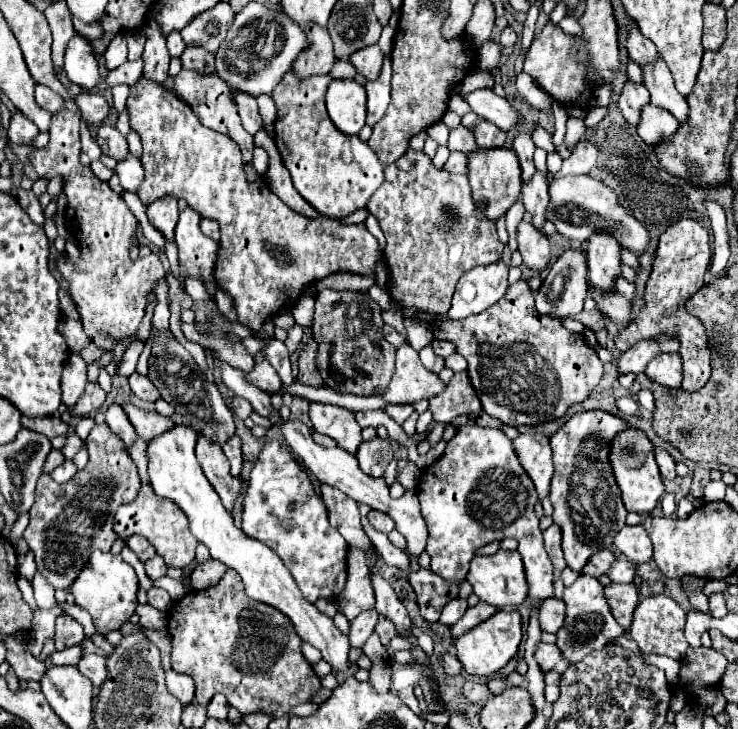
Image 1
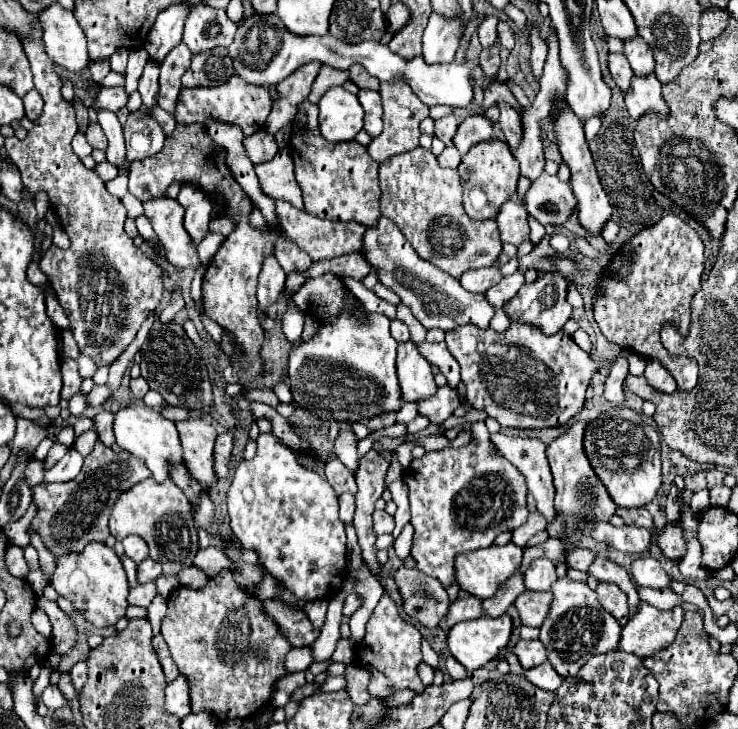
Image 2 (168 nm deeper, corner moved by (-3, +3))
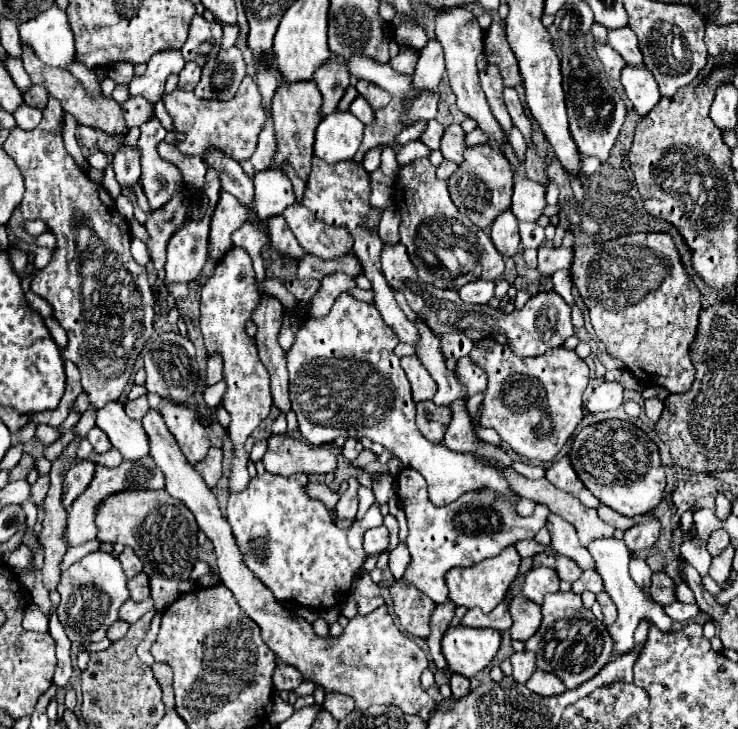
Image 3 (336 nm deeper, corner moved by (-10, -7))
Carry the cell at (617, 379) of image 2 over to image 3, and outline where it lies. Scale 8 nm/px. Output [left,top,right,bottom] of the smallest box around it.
[584,382,624,414]

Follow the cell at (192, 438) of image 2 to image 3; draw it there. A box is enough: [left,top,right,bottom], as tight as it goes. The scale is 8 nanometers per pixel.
[160,402,210,462]

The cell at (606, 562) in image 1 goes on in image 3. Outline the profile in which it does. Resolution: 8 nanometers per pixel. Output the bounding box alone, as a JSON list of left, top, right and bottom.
[556,554,582,582]

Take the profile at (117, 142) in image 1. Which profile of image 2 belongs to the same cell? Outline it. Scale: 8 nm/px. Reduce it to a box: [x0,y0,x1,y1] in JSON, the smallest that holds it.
[85,124,107,150]

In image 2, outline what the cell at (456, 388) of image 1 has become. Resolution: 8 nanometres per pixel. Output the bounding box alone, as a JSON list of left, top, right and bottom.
[417,386,461,424]

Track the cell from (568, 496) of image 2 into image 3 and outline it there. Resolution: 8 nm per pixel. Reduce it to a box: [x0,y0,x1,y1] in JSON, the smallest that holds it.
[546,456,600,508]

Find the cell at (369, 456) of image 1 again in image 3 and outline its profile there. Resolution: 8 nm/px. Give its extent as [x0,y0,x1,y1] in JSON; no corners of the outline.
[372,474,396,504]

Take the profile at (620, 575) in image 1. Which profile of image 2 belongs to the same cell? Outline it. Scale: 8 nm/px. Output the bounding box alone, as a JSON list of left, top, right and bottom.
[589,556,639,612]

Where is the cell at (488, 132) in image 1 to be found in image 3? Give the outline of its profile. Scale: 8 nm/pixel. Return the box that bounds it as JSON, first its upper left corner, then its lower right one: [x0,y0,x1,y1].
[440,124,464,164]

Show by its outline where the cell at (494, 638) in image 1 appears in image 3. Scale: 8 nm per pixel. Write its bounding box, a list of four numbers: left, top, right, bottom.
[442,624,500,678]

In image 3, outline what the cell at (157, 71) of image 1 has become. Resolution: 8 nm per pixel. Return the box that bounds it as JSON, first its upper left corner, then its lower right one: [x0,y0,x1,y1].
[138,118,182,210]

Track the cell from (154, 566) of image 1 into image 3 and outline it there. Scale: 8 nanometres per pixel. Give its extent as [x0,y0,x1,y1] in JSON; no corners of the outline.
[128,572,150,602]

